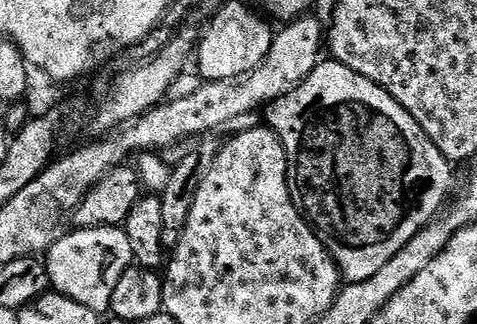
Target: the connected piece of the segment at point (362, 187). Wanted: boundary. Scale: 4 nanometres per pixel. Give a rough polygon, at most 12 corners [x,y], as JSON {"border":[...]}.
{"border":[[320,62],[274,100],[290,197],[361,283],[453,164],[388,90]]}

